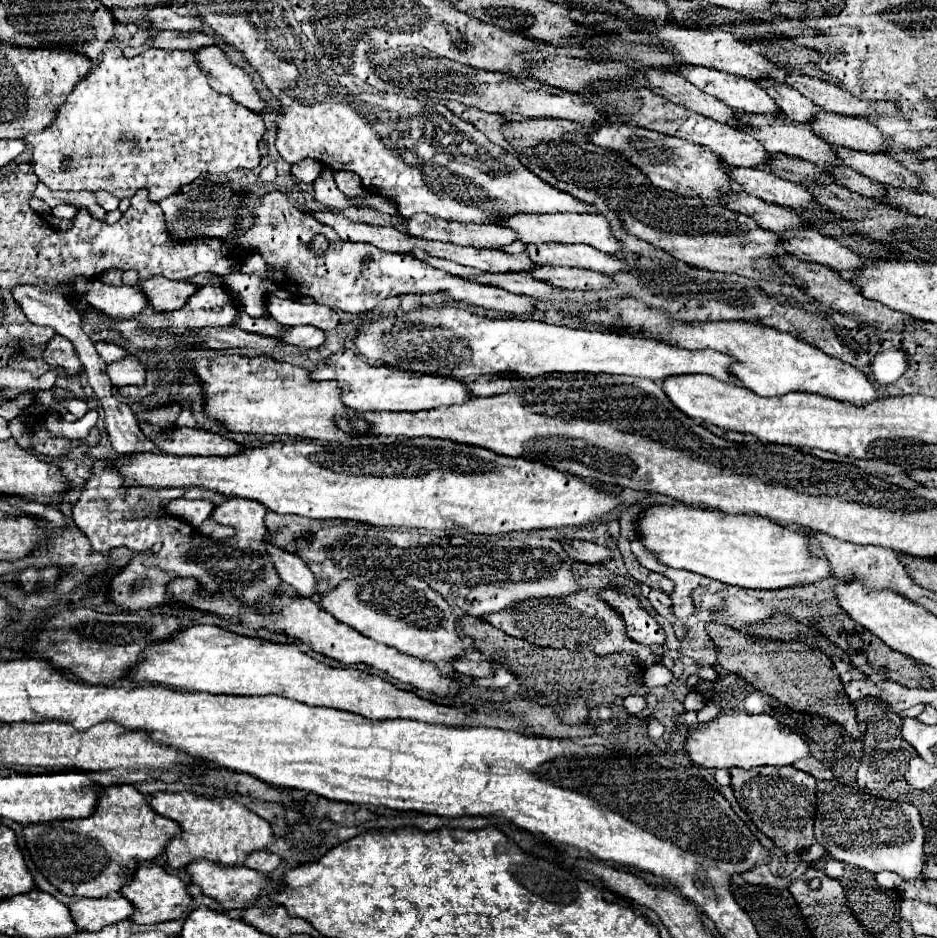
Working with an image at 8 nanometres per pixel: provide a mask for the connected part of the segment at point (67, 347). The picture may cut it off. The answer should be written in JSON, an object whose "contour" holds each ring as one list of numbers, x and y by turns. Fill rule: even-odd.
{"contour":[[55,334,45,346,43,360,47,364,53,364,55,368,61,364,63,366,77,366,77,352,75,352,71,340,63,338,61,334]]}

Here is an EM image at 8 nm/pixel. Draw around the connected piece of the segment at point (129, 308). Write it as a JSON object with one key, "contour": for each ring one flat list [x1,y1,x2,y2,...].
{"contour":[[75,280,77,294,83,296,91,306,109,314,111,318,125,320,141,314,147,306,147,294,137,286,107,286,99,280]]}

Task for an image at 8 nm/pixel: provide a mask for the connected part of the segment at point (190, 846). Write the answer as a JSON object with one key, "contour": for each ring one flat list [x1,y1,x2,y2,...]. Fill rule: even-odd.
{"contour":[[159,792,153,796,153,800,155,800,153,808,159,814,179,822,183,830,181,838,173,840,171,846,165,850,167,864,171,870,181,870,189,862,201,858,209,862,217,862,221,866,243,866,249,854,261,852,275,842,271,824,261,816,253,814,251,810,247,810,241,802,229,798,207,798,189,792,181,792,181,794],[157,800,161,800,161,804],[165,802,169,802,169,806]]}

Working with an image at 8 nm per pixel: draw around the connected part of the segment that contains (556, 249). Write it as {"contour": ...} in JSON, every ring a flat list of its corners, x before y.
{"contour":[[529,244,527,252,533,262,547,266,585,268,605,274,615,274,625,268,625,260,599,252,587,244]]}

